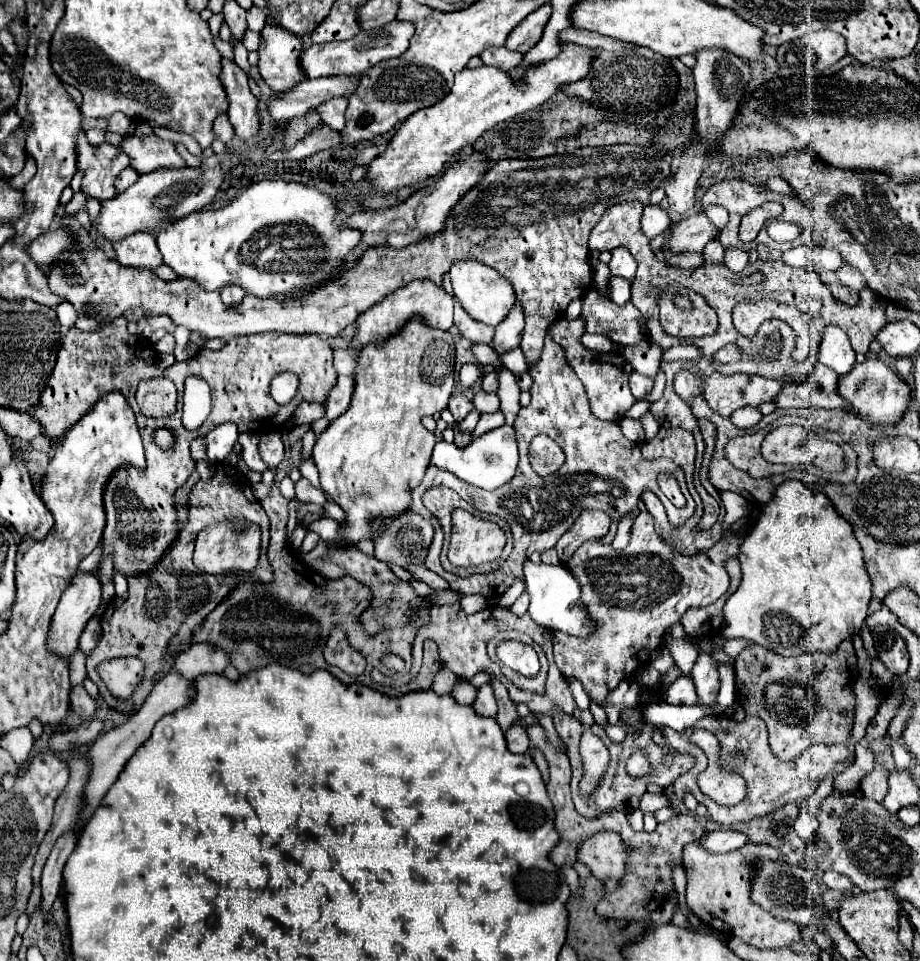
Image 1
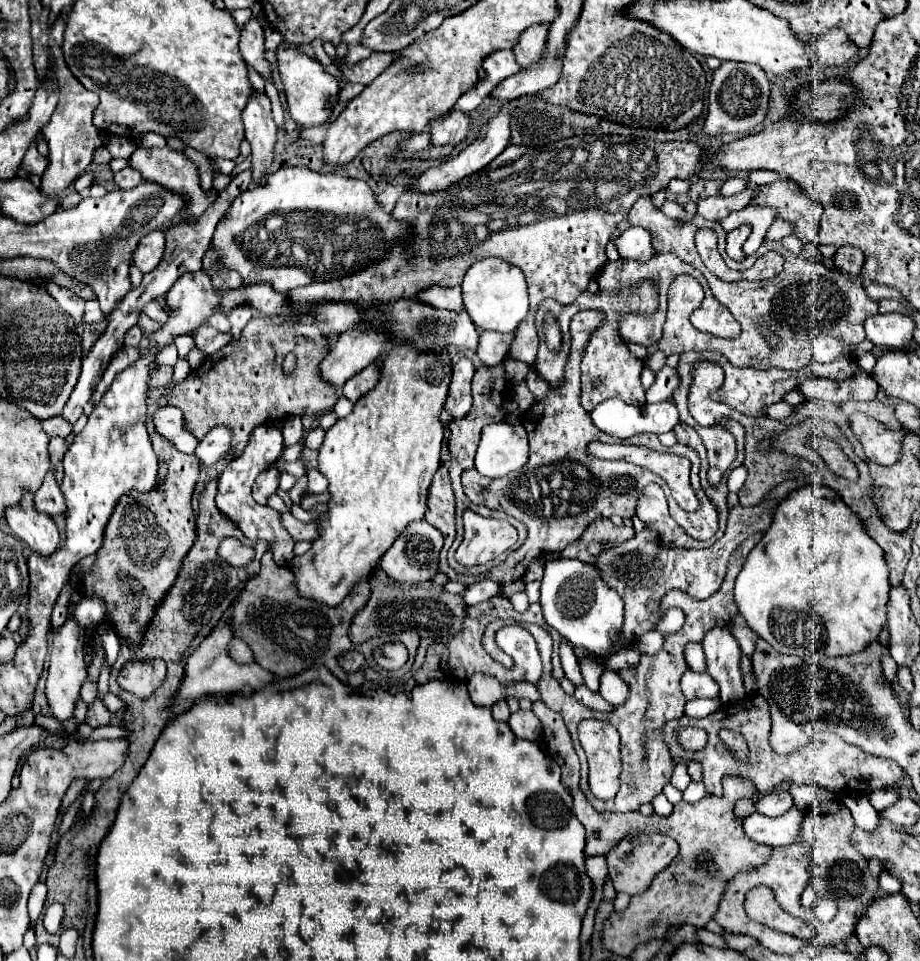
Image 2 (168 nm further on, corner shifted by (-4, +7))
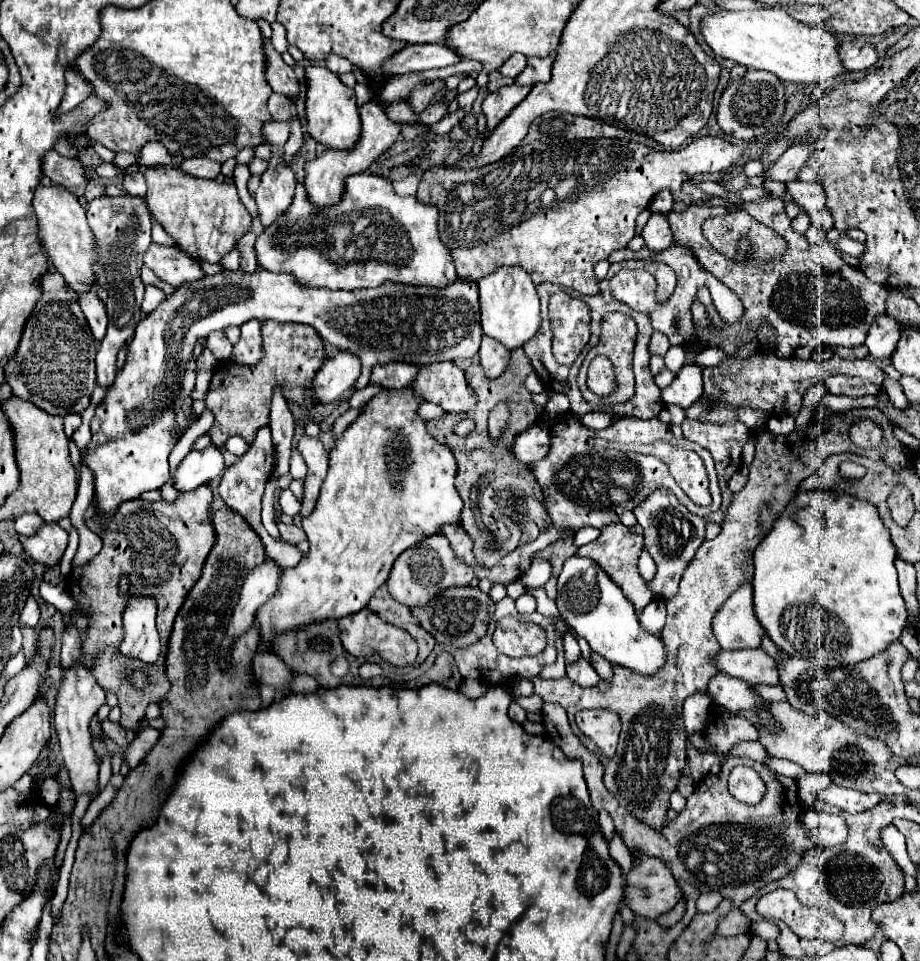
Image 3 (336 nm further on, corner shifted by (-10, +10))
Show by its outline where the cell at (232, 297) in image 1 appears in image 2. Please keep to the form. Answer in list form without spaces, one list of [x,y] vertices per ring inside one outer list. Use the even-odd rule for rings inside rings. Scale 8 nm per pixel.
[[[239,304],[231,310],[229,322],[231,322],[233,338],[237,338],[237,334],[241,334],[241,328],[245,328],[245,324],[251,320],[251,316],[253,316],[253,310],[247,304]]]

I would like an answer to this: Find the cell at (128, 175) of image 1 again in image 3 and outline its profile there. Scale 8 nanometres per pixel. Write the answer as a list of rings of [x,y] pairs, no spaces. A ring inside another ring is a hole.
[[[141,171],[137,173],[131,173],[131,175],[125,175],[123,177],[123,189],[129,193],[129,195],[135,195],[135,197],[143,197],[147,187],[145,187],[145,177]]]

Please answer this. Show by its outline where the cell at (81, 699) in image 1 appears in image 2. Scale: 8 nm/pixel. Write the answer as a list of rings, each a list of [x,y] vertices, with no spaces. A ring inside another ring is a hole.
[[[95,700],[91,706],[89,706],[89,712],[87,712],[87,724],[89,726],[93,726],[93,728],[99,728],[99,726],[105,726],[105,724],[109,724],[109,718],[111,718],[111,714],[109,714],[109,710],[103,706],[103,702],[101,700]]]

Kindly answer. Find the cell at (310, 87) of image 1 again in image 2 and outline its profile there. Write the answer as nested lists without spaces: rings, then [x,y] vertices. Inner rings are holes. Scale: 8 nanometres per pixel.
[[[373,52],[369,58],[359,60],[353,66],[337,66],[343,74],[343,78],[349,84],[363,84],[367,86],[369,82],[373,82],[395,58],[395,54],[385,54],[385,52]]]

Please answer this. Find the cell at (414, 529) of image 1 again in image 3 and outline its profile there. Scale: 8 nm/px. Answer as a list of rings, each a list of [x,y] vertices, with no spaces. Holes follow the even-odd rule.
[[[439,535],[439,537],[425,537],[419,545],[407,549],[401,553],[401,557],[395,561],[391,575],[387,579],[387,591],[395,601],[401,605],[407,605],[409,609],[423,607],[427,605],[439,591],[457,587],[457,585],[469,585],[473,579],[473,567],[461,561],[453,549],[449,547],[449,541]]]

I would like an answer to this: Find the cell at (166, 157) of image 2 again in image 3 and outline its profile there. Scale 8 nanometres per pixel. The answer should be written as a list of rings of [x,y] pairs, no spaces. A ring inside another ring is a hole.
[[[149,167],[145,171],[145,179],[147,179],[145,203],[151,215],[175,239],[179,249],[183,249],[195,259],[219,263],[249,231],[253,223],[253,217],[239,201],[235,185],[197,179],[193,175],[183,173],[181,169],[169,167]]]

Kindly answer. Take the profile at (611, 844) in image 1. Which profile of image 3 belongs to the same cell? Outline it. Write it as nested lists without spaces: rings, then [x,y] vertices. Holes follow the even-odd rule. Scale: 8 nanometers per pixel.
[[[645,857],[627,875],[625,905],[633,909],[635,915],[657,919],[659,915],[671,911],[683,897],[677,881],[663,861],[657,857]]]

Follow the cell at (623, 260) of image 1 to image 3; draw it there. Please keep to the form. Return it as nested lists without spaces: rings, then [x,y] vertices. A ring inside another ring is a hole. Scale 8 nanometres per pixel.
[[[657,213],[651,215],[651,219],[643,227],[641,235],[645,239],[645,245],[651,251],[663,251],[675,241],[673,233],[671,233],[671,227],[669,227],[669,221],[667,221],[667,215],[657,215]]]

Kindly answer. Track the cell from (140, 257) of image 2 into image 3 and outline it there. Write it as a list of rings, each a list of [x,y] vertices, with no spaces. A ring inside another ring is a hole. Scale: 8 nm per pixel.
[[[151,243],[149,251],[145,253],[145,265],[173,289],[201,281],[205,277],[199,261],[195,261],[177,247]]]

